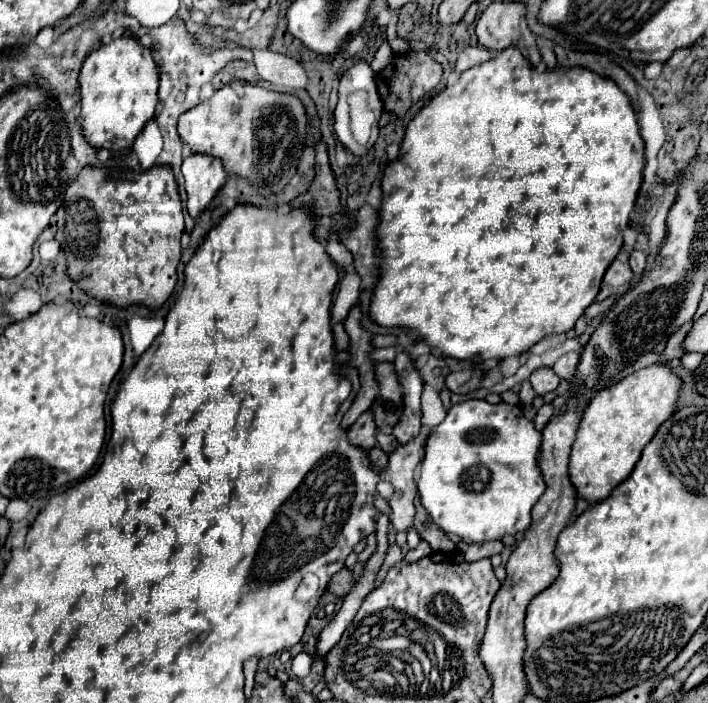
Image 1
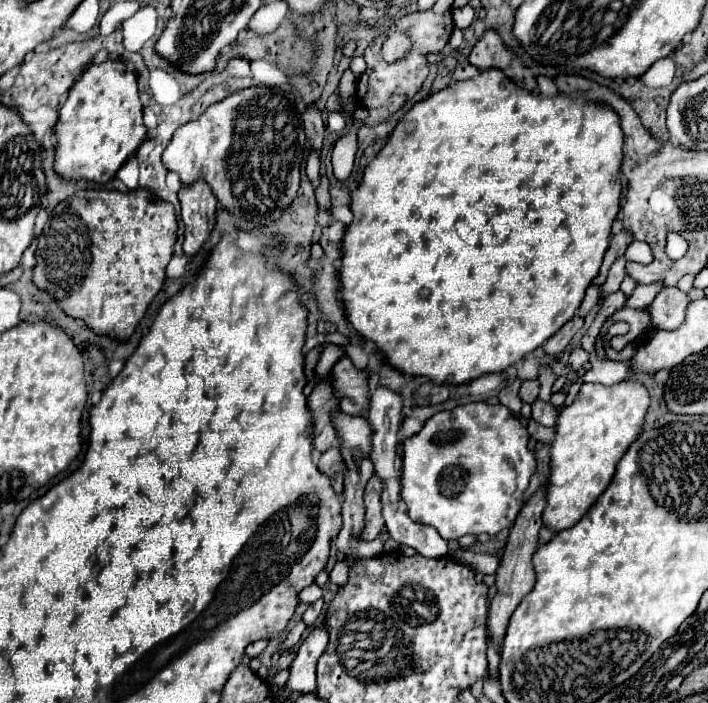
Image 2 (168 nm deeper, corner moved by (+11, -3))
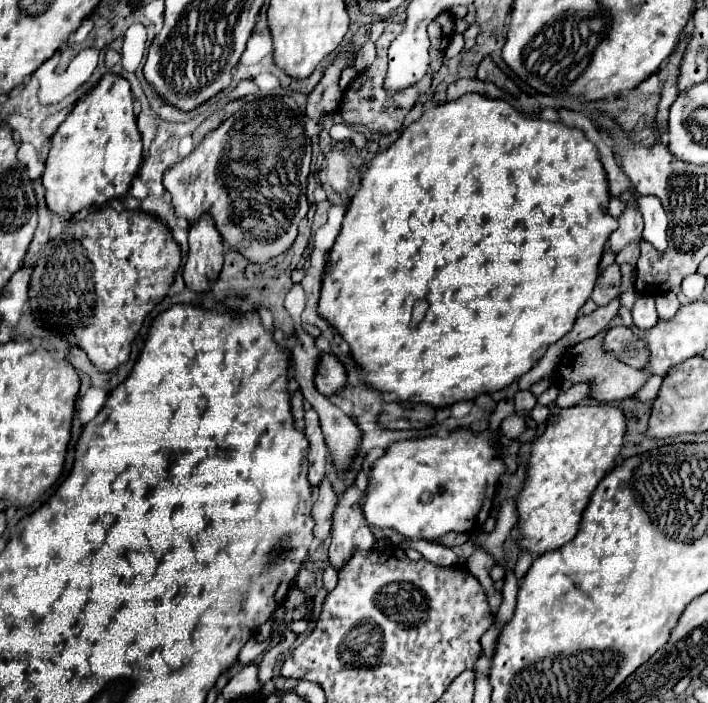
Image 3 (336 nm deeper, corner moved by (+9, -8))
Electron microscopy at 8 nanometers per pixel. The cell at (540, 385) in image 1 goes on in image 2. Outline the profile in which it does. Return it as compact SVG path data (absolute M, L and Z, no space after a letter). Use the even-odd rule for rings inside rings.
M527 380L521 384L521 390L519 390L519 396L523 402L535 402L537 400L537 394L539 394L539 382L537 380Z

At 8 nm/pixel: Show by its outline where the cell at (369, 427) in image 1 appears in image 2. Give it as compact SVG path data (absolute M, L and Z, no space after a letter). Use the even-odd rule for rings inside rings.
M329 448L327 452L323 452L319 456L319 466L325 474L329 474L333 478L333 488L337 490L337 494L343 492L343 482L345 482L345 474L347 474L347 464L341 456L341 448Z

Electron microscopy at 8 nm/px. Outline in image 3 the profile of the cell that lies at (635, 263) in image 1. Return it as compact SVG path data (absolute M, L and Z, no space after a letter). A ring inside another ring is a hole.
M613 263L599 273L593 289L593 301L597 305L607 305L609 301L613 301L613 297L619 293L619 283L621 283L621 271L619 265Z

